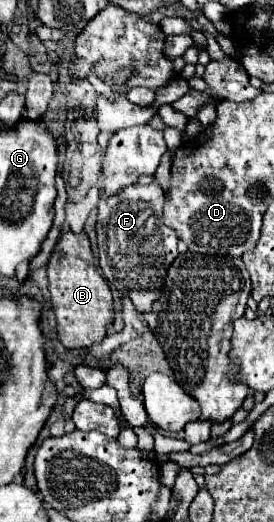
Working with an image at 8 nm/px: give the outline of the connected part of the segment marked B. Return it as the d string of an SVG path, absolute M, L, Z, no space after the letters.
M64 229L54 253L48 263L48 291L50 291L50 303L56 313L58 321L58 337L66 349L88 349L94 343L100 343L108 335L108 327L114 323L114 303L112 303L112 293L110 287L106 285L104 277L98 273L94 265L94 255L90 249L90 241L86 233L72 233L70 229Z

